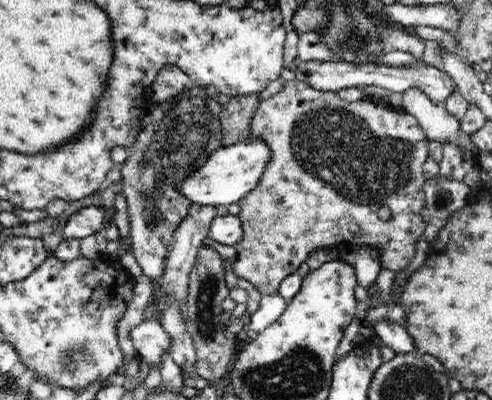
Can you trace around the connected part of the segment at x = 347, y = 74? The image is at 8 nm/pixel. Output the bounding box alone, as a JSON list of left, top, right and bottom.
[296,61,458,105]

